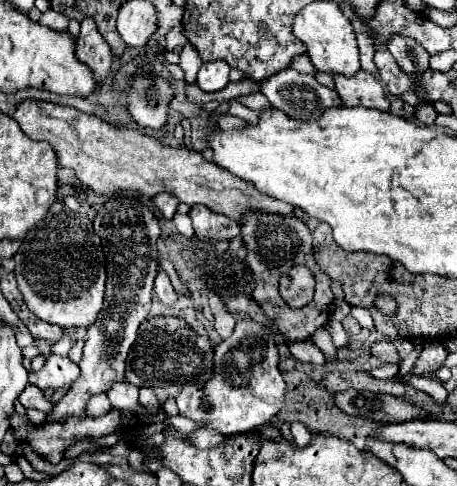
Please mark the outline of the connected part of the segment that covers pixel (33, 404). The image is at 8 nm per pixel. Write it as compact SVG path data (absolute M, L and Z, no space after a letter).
M28 383L28 387L20 393L20 403L26 407L26 409L38 409L38 411L42 411L42 413L48 413L50 409L52 409L52 403L44 397L44 393L36 387L36 385L32 385L32 383Z

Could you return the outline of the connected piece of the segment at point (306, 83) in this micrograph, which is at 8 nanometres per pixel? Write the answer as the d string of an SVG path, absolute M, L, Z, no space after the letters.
M290 67L284 69L284 71L280 71L272 79L266 79L260 85L260 91L266 95L266 99L272 103L274 109L280 109L290 119L296 119L296 121L302 121L302 123L318 121L324 115L324 111L328 111L330 107L342 107L342 101L340 101L338 93L334 89L322 87L314 79L314 75L302 75L302 73L298 73L298 71L290 69Z

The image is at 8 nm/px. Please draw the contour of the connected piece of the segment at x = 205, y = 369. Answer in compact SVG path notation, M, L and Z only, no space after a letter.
M152 317L140 325L136 343L126 359L126 379L136 387L152 387L164 403L186 383L204 383L212 375L212 345L206 337L192 331L182 319Z

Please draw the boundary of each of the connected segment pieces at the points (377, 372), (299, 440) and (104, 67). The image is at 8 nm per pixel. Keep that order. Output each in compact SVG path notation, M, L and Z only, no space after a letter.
M382 363L380 367L376 367L376 369L372 369L370 371L372 373L372 377L378 377L378 379L392 379L396 373L398 373L398 367L392 363Z
M299 421L290 423L291 433L299 447L305 447L312 438L311 432Z
M84 17L84 21L80 23L78 57L94 71L96 81L104 81L106 75L110 73L110 61L112 61L110 45L100 35L96 23L88 17Z

